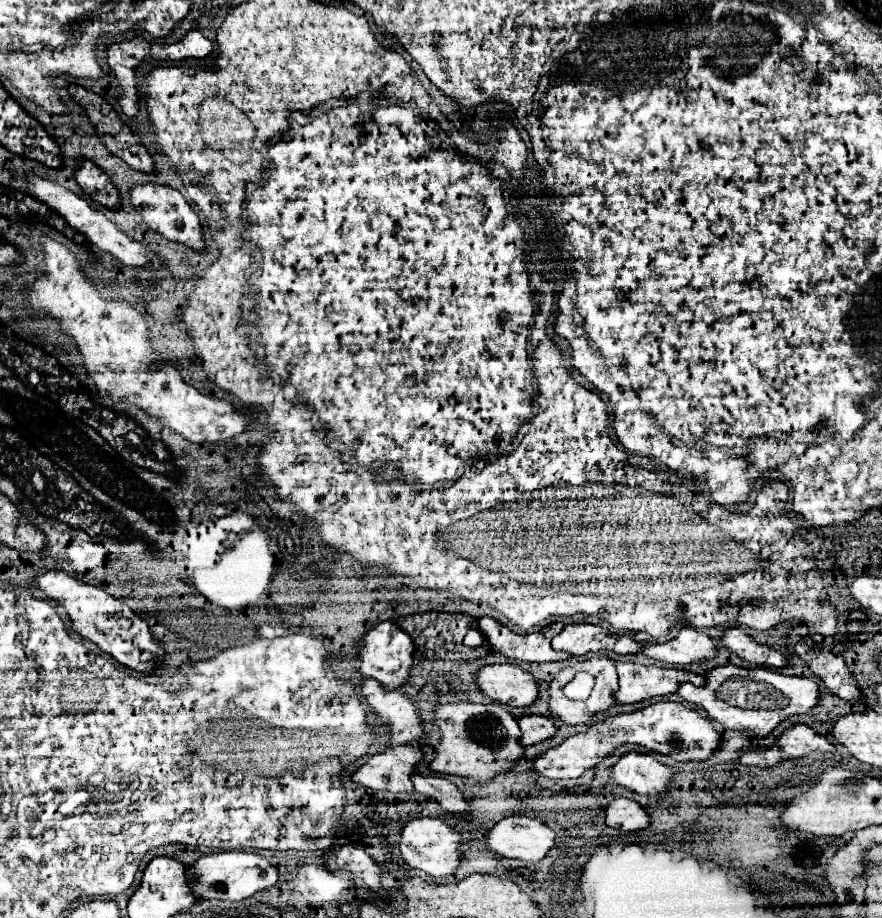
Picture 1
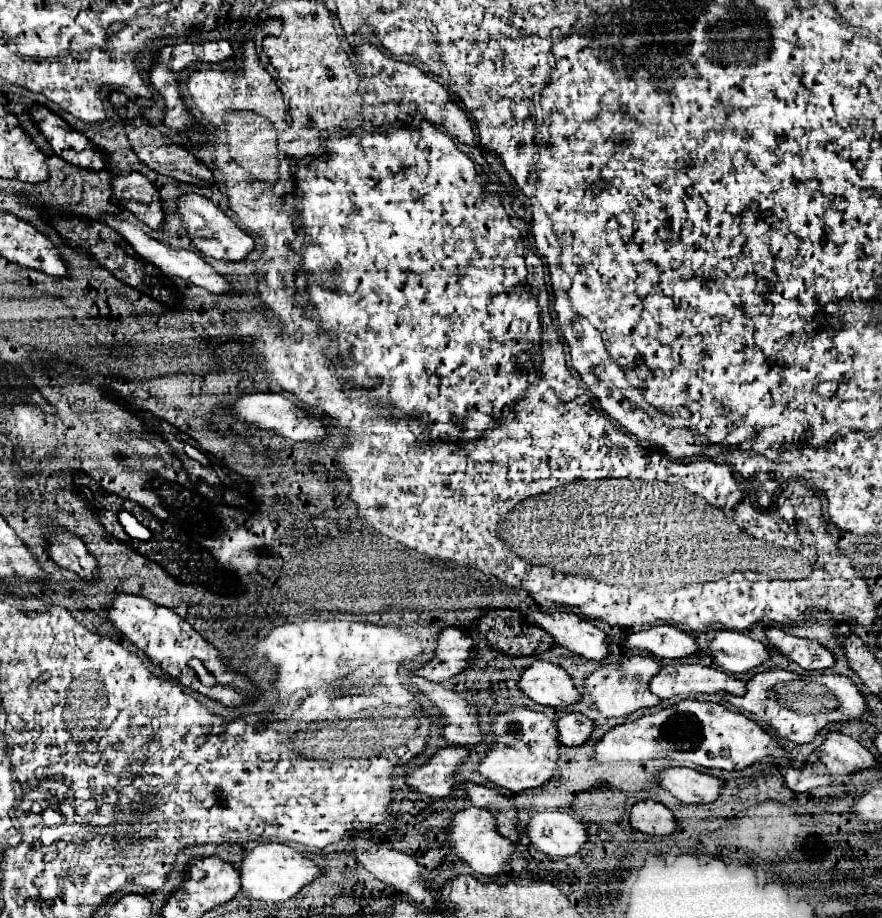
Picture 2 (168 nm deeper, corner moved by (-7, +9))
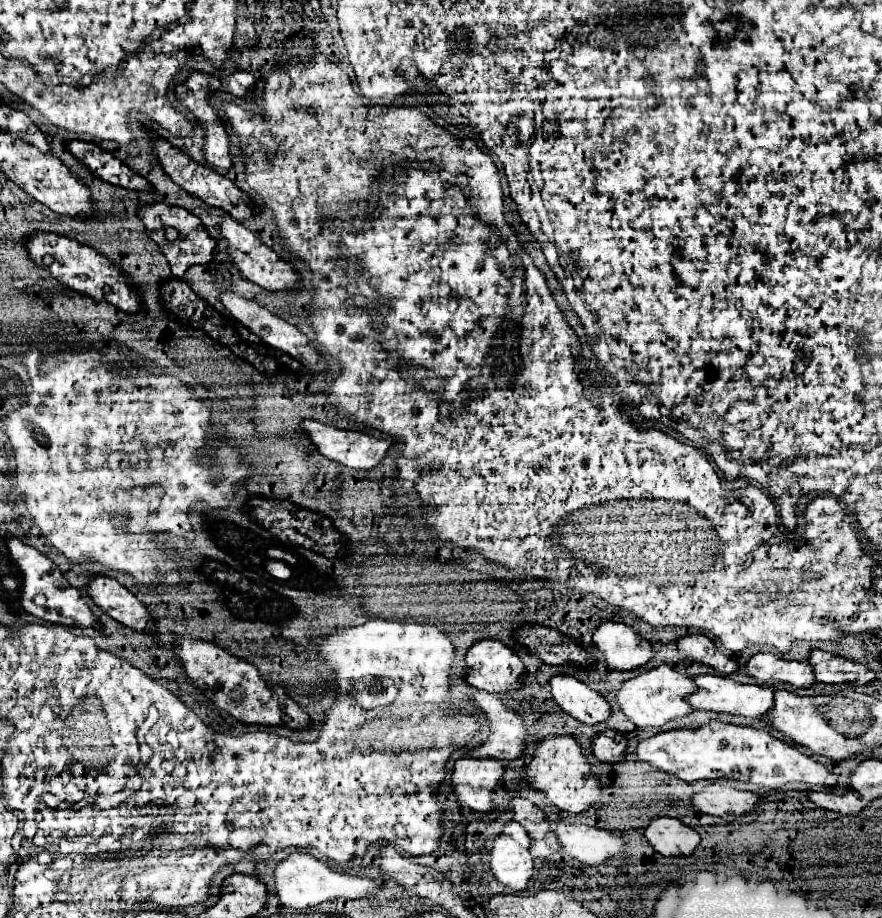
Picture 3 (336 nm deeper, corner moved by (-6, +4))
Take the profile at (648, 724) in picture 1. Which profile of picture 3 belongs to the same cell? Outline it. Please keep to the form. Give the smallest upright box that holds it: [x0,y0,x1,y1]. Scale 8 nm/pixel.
[637,723,839,789]

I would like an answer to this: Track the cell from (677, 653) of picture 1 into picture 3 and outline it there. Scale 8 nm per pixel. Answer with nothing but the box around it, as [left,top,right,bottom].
[745,653,817,689]

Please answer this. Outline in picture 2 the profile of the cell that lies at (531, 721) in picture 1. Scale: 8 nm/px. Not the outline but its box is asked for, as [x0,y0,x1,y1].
[554,712,592,746]

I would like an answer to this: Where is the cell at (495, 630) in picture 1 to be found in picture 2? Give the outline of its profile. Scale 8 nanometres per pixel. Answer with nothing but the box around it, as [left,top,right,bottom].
[524,612,610,660]

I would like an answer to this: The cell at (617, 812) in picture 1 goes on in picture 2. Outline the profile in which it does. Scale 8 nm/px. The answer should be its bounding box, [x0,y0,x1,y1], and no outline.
[630,800,676,834]

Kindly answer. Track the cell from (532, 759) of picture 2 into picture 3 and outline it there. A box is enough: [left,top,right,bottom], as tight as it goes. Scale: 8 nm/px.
[523,737,601,813]

